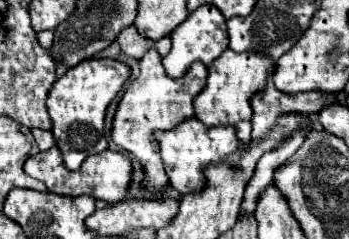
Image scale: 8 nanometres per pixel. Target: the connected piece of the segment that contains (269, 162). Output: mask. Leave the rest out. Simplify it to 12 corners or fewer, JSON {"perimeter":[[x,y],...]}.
{"perimeter":[[306,131],[262,155],[246,185],[240,217],[256,211],[274,171],[298,151]]}

